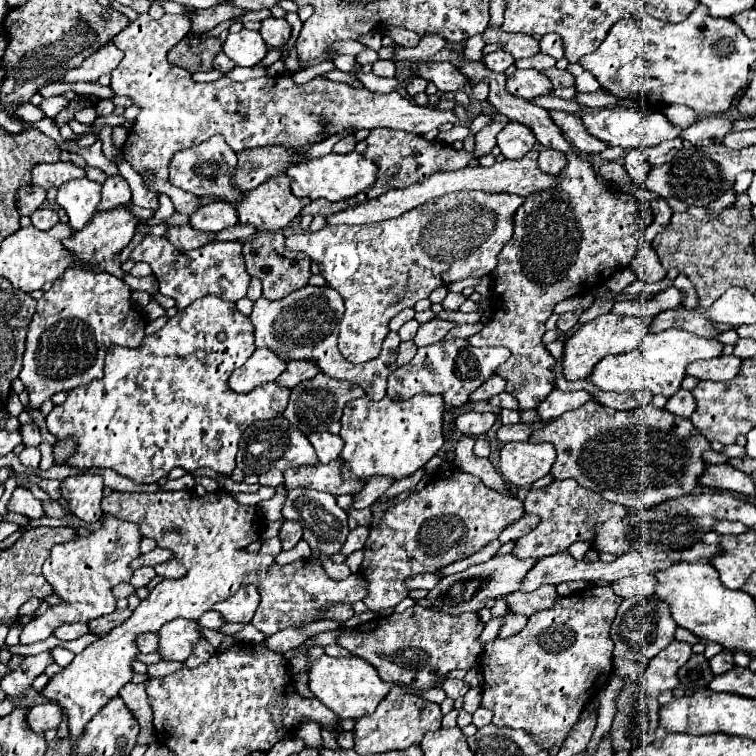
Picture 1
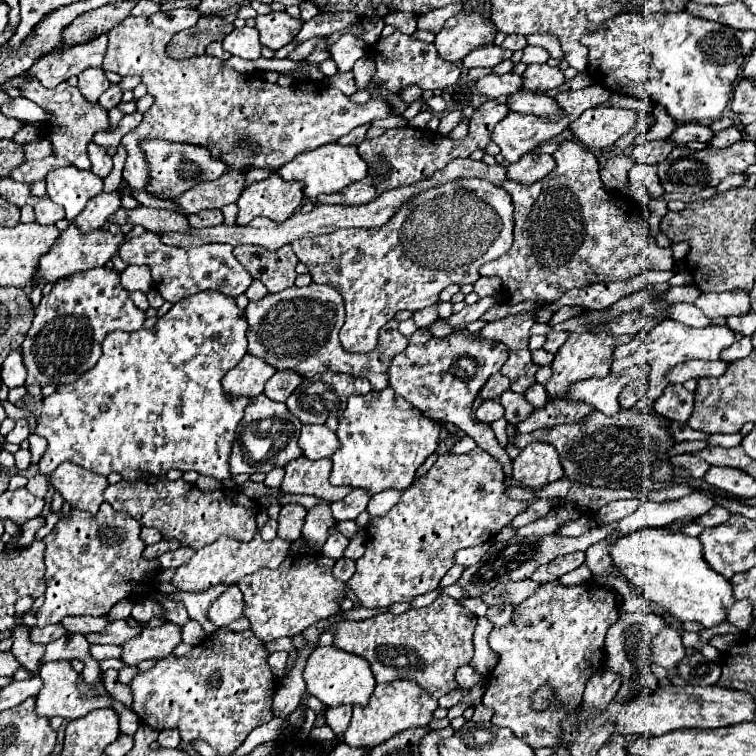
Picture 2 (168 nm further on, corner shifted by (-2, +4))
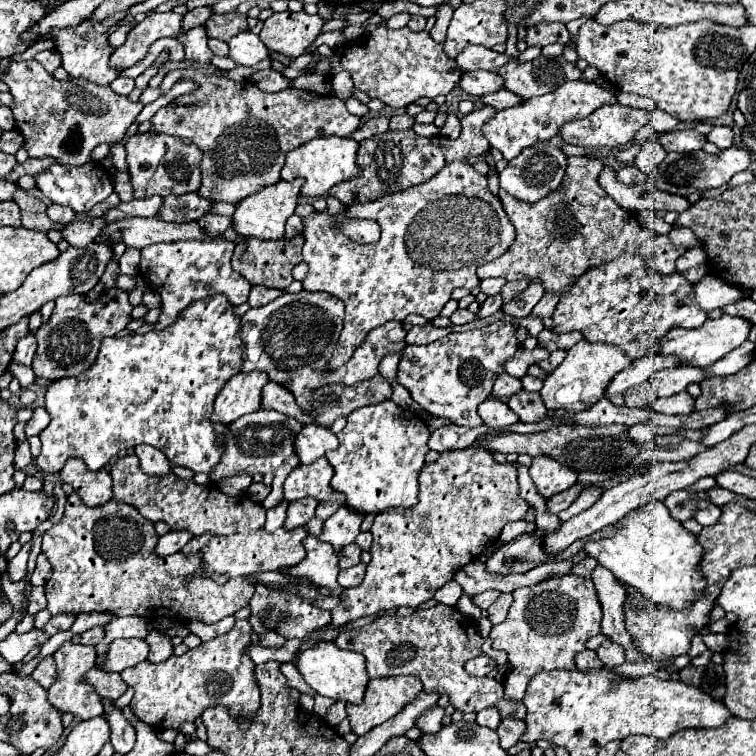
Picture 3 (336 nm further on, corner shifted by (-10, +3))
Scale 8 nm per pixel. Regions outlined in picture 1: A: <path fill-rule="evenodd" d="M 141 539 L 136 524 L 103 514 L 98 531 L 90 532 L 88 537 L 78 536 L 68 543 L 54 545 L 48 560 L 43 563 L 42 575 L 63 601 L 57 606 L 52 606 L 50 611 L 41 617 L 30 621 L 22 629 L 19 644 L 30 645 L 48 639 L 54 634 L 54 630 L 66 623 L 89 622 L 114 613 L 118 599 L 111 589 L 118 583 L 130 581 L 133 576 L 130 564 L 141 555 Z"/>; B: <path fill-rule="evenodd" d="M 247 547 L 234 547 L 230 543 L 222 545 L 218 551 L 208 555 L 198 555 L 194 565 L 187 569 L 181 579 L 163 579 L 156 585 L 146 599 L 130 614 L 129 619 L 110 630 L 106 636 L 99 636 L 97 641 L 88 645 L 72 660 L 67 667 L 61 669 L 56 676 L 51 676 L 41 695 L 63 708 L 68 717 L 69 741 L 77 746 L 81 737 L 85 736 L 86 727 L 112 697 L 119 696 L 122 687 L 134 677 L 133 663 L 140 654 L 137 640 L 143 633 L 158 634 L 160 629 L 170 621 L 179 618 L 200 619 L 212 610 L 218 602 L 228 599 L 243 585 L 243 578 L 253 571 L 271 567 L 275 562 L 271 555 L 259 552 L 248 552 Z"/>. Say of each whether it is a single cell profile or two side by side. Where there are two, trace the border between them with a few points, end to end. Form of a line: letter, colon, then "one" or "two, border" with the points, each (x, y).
A: one
B: one

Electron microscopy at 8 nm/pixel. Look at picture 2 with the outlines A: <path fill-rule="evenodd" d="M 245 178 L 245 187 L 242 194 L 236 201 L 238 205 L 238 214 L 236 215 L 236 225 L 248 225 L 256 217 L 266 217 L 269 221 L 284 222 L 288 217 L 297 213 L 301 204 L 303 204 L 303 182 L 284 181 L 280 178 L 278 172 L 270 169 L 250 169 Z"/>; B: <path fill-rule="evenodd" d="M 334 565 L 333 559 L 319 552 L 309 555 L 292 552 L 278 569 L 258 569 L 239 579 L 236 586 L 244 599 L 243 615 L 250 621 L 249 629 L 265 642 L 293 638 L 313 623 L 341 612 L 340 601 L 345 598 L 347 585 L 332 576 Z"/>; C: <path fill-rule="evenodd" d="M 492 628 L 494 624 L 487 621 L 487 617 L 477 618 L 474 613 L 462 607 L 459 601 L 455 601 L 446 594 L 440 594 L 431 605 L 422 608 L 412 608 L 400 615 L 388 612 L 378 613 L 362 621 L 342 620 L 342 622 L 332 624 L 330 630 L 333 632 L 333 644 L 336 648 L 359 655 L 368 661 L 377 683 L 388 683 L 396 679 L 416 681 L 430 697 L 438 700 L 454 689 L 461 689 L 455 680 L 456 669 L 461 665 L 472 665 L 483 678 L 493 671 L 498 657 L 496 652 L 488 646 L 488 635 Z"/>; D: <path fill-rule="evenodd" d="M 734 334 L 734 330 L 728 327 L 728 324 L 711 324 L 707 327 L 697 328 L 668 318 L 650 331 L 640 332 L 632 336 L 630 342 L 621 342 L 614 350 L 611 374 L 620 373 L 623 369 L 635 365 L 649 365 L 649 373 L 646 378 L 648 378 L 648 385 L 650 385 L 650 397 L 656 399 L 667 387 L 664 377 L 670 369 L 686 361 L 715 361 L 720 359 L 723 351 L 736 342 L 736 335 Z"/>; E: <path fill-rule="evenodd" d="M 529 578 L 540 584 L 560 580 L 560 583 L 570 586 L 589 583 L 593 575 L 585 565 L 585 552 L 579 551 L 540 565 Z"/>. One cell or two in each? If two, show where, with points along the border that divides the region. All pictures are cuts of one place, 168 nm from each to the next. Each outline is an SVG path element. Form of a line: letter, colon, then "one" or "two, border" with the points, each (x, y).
A: two, border (274, 172), (266, 178), (255, 181), (244, 188)
B: one
C: two, border (477, 618), (472, 634), (473, 653), (469, 663)
D: one
E: two, border (584, 564), (582, 563), (576, 568), (565, 572), (558, 579)

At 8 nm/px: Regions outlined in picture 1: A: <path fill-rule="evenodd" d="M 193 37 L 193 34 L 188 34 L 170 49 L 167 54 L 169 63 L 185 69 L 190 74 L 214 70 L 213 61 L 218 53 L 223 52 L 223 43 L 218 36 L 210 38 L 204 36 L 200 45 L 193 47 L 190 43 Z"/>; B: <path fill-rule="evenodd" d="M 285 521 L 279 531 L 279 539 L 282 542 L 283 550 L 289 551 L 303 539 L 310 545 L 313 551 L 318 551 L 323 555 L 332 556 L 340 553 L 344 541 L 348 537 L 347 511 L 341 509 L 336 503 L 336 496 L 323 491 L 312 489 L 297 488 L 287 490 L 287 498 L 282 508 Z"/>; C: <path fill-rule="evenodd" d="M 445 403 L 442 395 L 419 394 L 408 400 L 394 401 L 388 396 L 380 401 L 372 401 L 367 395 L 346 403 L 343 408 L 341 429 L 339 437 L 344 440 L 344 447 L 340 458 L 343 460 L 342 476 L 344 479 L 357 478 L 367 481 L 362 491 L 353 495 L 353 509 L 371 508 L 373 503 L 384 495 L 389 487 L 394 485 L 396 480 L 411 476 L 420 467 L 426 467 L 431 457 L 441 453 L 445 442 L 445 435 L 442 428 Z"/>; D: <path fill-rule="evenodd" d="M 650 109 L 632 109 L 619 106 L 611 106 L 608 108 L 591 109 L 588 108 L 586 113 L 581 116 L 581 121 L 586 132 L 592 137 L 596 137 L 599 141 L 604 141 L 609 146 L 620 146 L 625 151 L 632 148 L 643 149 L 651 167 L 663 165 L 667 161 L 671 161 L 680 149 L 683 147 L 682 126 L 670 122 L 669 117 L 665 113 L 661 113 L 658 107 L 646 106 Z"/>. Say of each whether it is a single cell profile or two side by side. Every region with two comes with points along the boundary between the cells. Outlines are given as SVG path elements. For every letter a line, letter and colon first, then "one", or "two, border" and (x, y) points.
A: one
B: two, border (285, 520), (294, 520), (301, 527), (302, 538)
C: two, border (366, 480), (375, 475), (391, 476), (395, 480)
D: two, border (680, 138), (665, 140), (643, 150)

